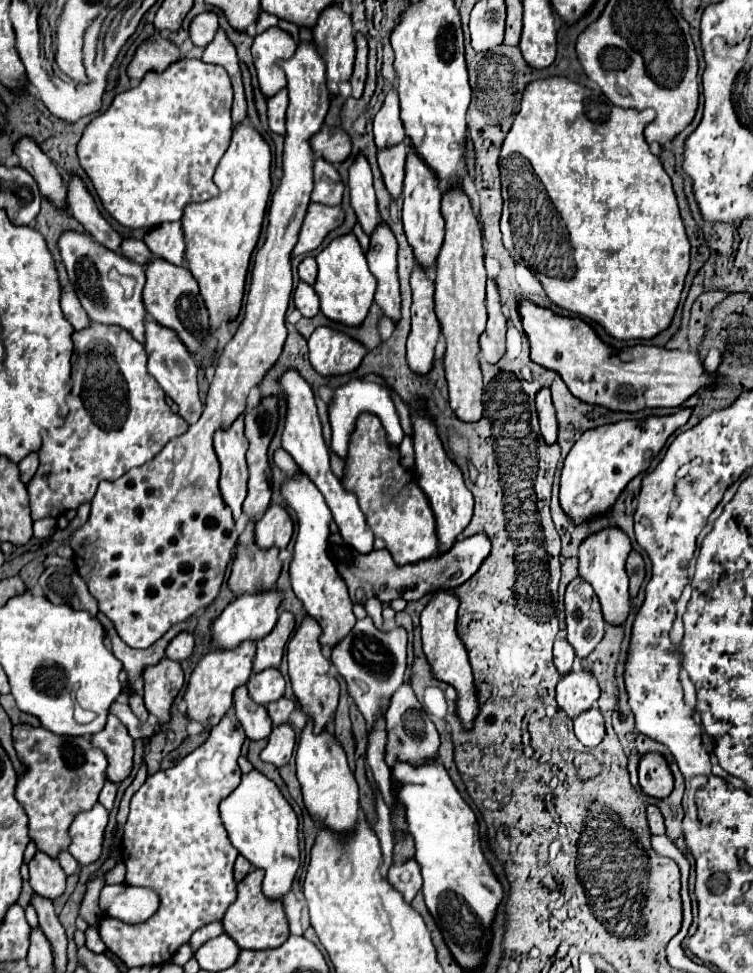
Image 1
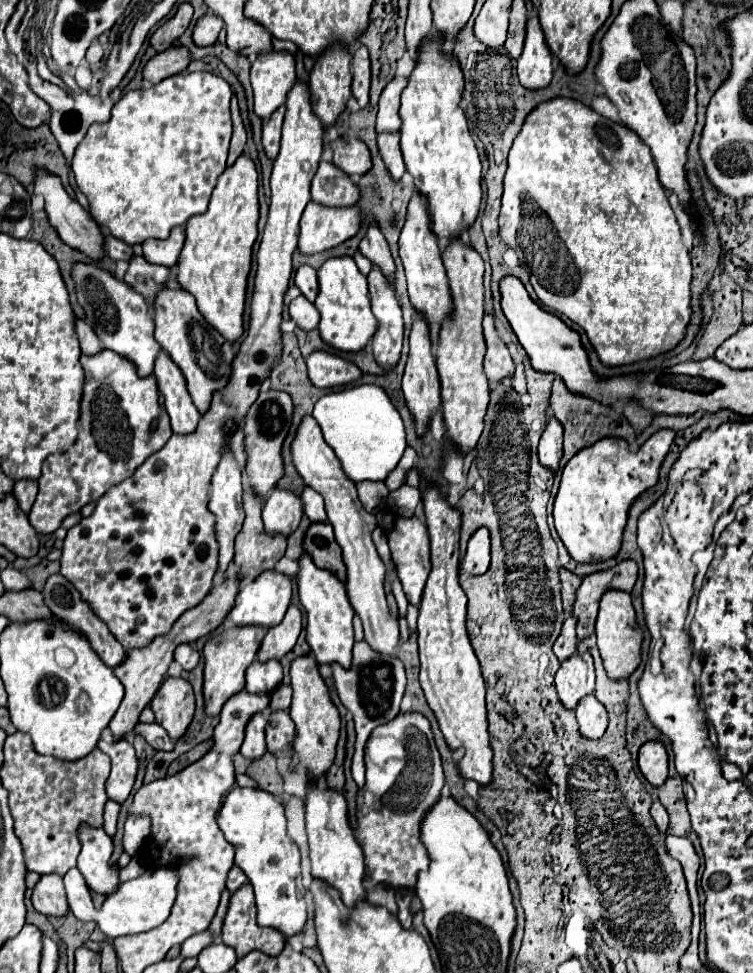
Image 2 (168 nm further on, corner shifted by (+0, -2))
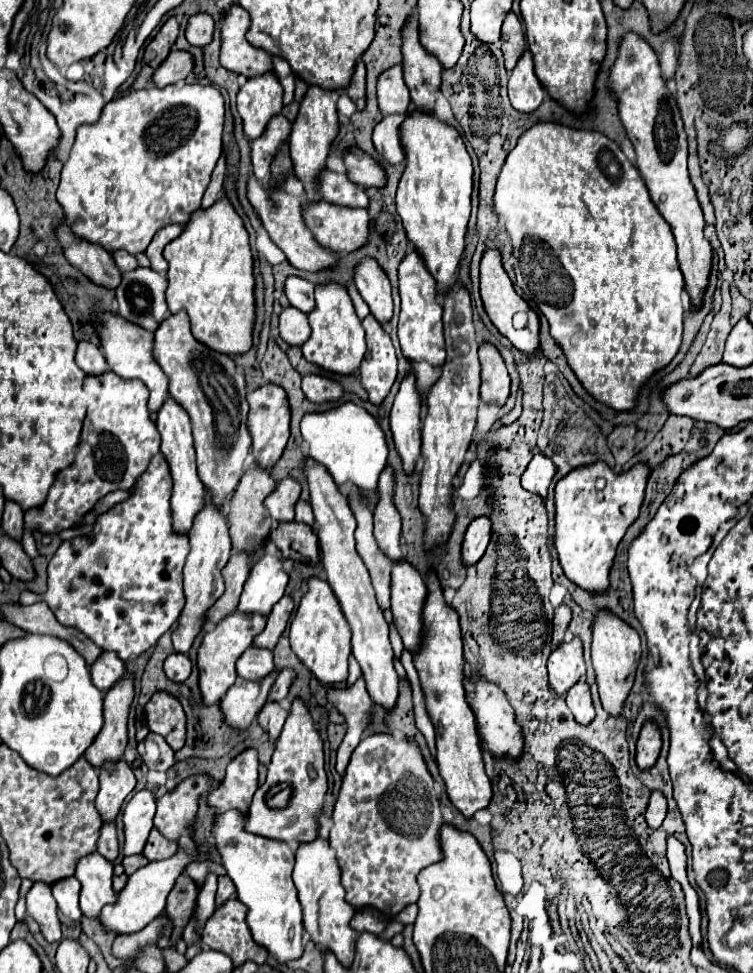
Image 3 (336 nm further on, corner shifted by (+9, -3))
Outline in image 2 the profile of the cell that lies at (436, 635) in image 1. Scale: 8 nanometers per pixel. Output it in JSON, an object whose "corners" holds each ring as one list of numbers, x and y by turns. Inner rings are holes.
{"corners":[[428,486,422,502,432,546,432,572,426,582,418,614,420,684,448,748,464,748,464,756,458,762,460,776,464,780,476,780,478,786,488,786,492,782,492,748,486,722,486,688,478,658,466,632,466,594,458,584,460,516,458,510,446,502,446,494,438,488]]}

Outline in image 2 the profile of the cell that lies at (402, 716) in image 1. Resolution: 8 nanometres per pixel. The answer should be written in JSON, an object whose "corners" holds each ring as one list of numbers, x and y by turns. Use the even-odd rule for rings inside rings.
{"corners":[[410,712,410,714,400,714,396,716,392,722,388,724,382,724,378,726,372,736,394,736,398,738,404,748,406,748,406,758,402,762,388,762,384,764,382,768,378,764,372,764,368,762,366,764,366,788,364,787,358,791,357,800,362,802,357,803,357,821,358,826,354,828,354,836,356,836,356,842,360,844,360,848,364,850,364,860,366,860,366,876,368,882,366,882,366,888,370,886,376,886,376,884,386,884,394,890,414,890,416,886,416,878,418,878,418,872,422,870,428,870,428,864,430,864,430,856,426,852,426,848,422,846,422,838,420,838,420,824,426,816,426,812,438,802,438,798,442,796,442,786,444,786,444,772,442,772,442,762,440,762,440,754,438,754,438,748,434,744,434,736,432,736,432,730,430,730,430,722,422,716,422,714,416,714,416,712],[363,792,374,792,374,796,378,798,374,802,374,806,370,808,368,814,361,814,360,808,364,805]]}

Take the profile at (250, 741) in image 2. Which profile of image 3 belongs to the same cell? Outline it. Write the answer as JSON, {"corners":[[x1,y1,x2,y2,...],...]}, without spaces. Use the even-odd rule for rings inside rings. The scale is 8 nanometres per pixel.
{"corners":[[253,747,241,751,229,765,227,775,209,795,209,805,215,807,215,813,223,813,227,809,247,811,251,805,251,797,257,789,257,751]]}

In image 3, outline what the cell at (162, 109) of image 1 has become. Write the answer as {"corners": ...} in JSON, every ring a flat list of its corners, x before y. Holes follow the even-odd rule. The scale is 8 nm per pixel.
{"corners":[[173,83,173,85,167,85,163,89,159,87,149,87,149,89,141,89,141,91,131,91,129,95,125,97,119,97,119,99,113,99,109,101,105,107,103,107,103,113,101,113,101,119,93,125,81,125,77,129,77,137,75,137,75,145,71,149,71,155,67,159,67,163,63,165,63,171,61,171,61,183,59,183,59,189,57,189,57,201,63,205,63,211,65,211,65,219,67,223,71,225,73,233,91,241,91,243,97,243,101,247,105,247,109,253,113,253,115,249,125,249,127,253,135,255,135,253,141,253,145,251,145,247,149,245,149,241,153,239,153,235,165,227,165,225,171,225,171,223,179,223,179,225,185,225,189,221,189,215,201,207,201,199,203,199,203,193,209,185,209,179,211,179,211,173,215,169,215,163,221,155,221,145,219,145,219,135,223,133,223,97,219,93,217,87,213,85,185,85,185,83]]}

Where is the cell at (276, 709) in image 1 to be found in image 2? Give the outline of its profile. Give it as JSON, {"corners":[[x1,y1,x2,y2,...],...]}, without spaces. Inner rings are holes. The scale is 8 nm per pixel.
{"corners":[[280,684,274,692,272,692,272,700,270,700,270,710,288,710,292,702,292,686,284,686]]}

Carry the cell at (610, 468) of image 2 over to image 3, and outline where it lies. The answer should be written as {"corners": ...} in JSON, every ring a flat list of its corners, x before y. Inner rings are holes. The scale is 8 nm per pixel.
{"corners":[[595,461,591,465,575,467,557,481,553,545,565,575,579,587,587,591,605,591,609,587,609,569,613,565,615,549,627,527,639,515,649,473,651,469,647,463,635,463,629,471,617,473,605,461],[599,477,607,481,601,491,595,487]]}

